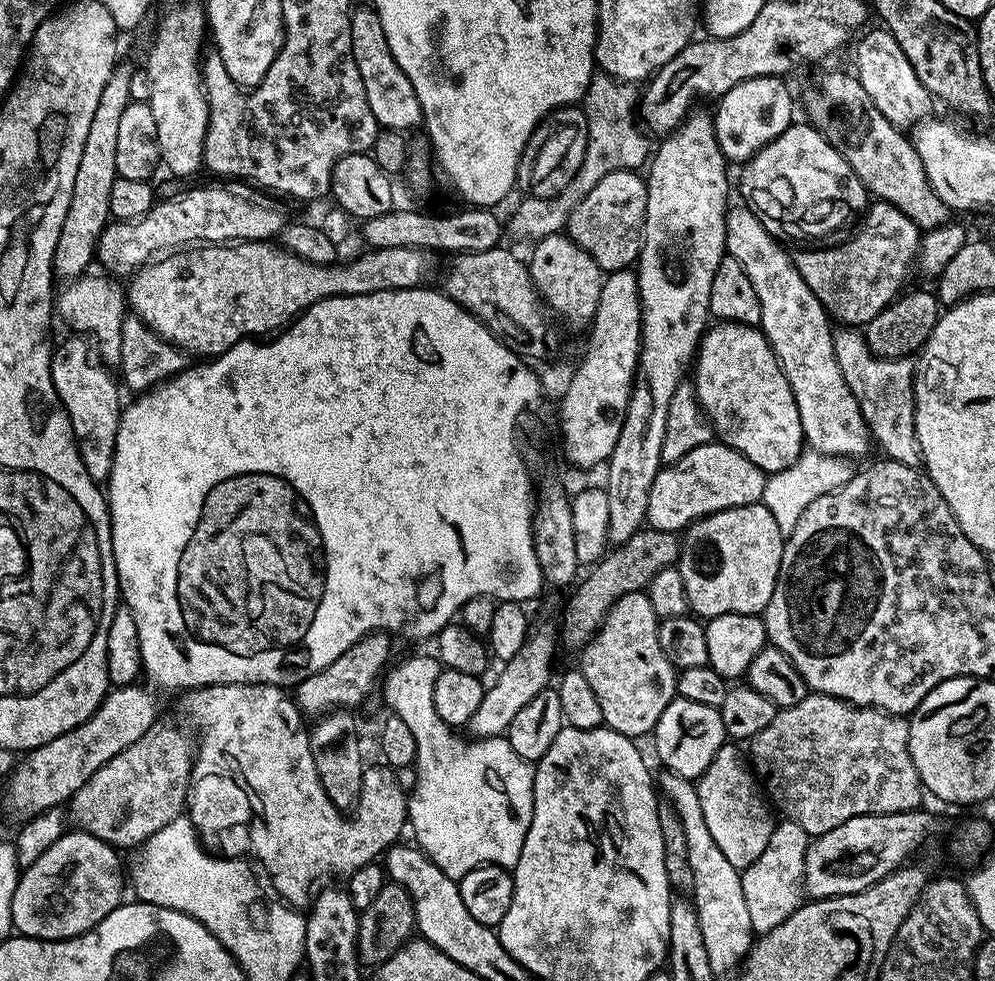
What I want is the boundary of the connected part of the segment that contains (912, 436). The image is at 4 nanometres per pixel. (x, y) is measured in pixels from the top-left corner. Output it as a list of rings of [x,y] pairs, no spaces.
[[[840,326],[833,331],[832,341],[834,342],[834,354],[838,358],[838,366],[842,370],[842,378],[846,378],[846,386],[850,386],[850,390],[854,394],[854,398],[858,402],[860,407],[860,413],[864,416],[864,421],[868,423],[868,430],[871,436],[871,439],[874,441],[875,447],[876,444],[881,448],[883,455],[890,460],[897,460],[903,464],[912,464],[914,460],[914,449],[916,448],[916,431],[912,423],[914,422],[914,406],[916,405],[912,400],[912,381],[916,378],[916,360],[910,356],[903,356],[902,358],[882,358],[881,356],[876,356],[864,343],[864,334],[863,331],[857,330],[852,326]]]

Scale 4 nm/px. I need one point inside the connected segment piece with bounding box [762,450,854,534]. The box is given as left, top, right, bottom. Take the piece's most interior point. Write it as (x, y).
(786, 493)

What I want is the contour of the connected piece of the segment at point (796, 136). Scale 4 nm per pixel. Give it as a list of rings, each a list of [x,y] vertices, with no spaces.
[[[794,122],[786,130],[782,130],[782,134],[778,134],[778,138],[774,138],[766,146],[762,146],[762,150],[758,150],[750,159],[743,161],[740,172],[740,192],[744,195],[743,203],[751,208],[753,212],[759,214],[769,232],[777,237],[784,236],[828,236],[831,232],[840,232],[843,228],[855,229],[861,223],[862,217],[867,213],[870,203],[870,193],[865,184],[858,178],[858,174],[854,174],[854,170],[850,170],[850,162],[846,162],[846,158],[842,158],[842,154],[838,154],[838,150],[833,146],[817,128],[812,127],[807,122]]]

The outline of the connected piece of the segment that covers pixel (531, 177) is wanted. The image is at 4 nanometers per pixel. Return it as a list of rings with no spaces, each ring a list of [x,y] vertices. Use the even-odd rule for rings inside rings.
[[[583,107],[555,108],[530,134],[518,162],[515,187],[521,188],[525,197],[551,200],[564,189],[570,178],[574,178],[574,174],[578,174],[578,166],[582,166],[582,158],[586,154],[587,141],[588,115]]]

